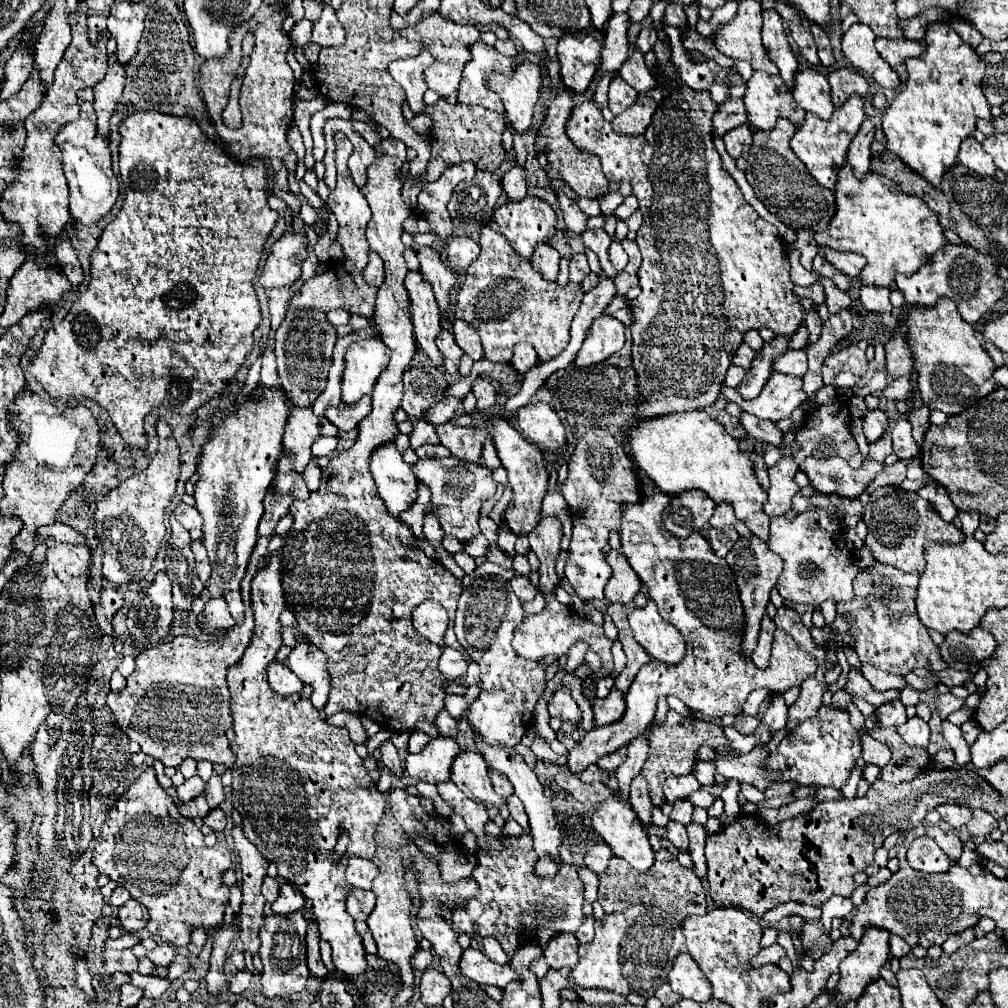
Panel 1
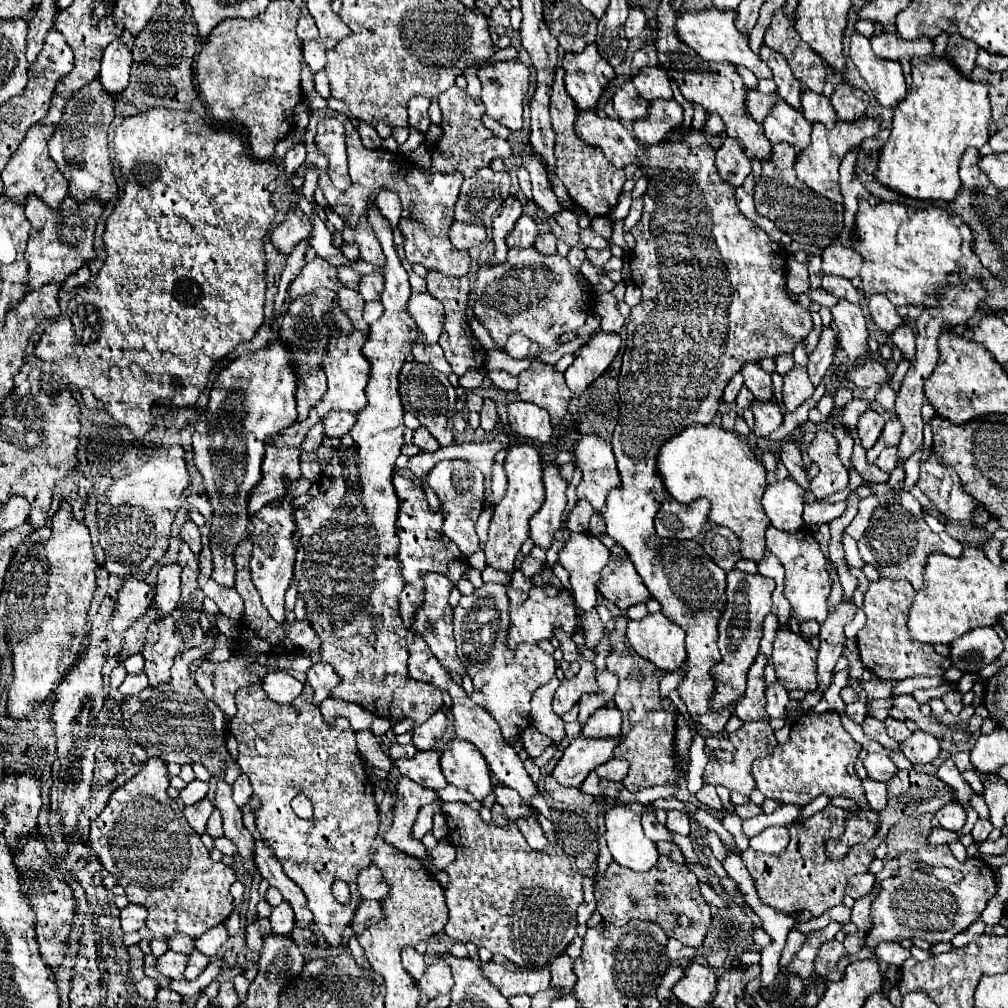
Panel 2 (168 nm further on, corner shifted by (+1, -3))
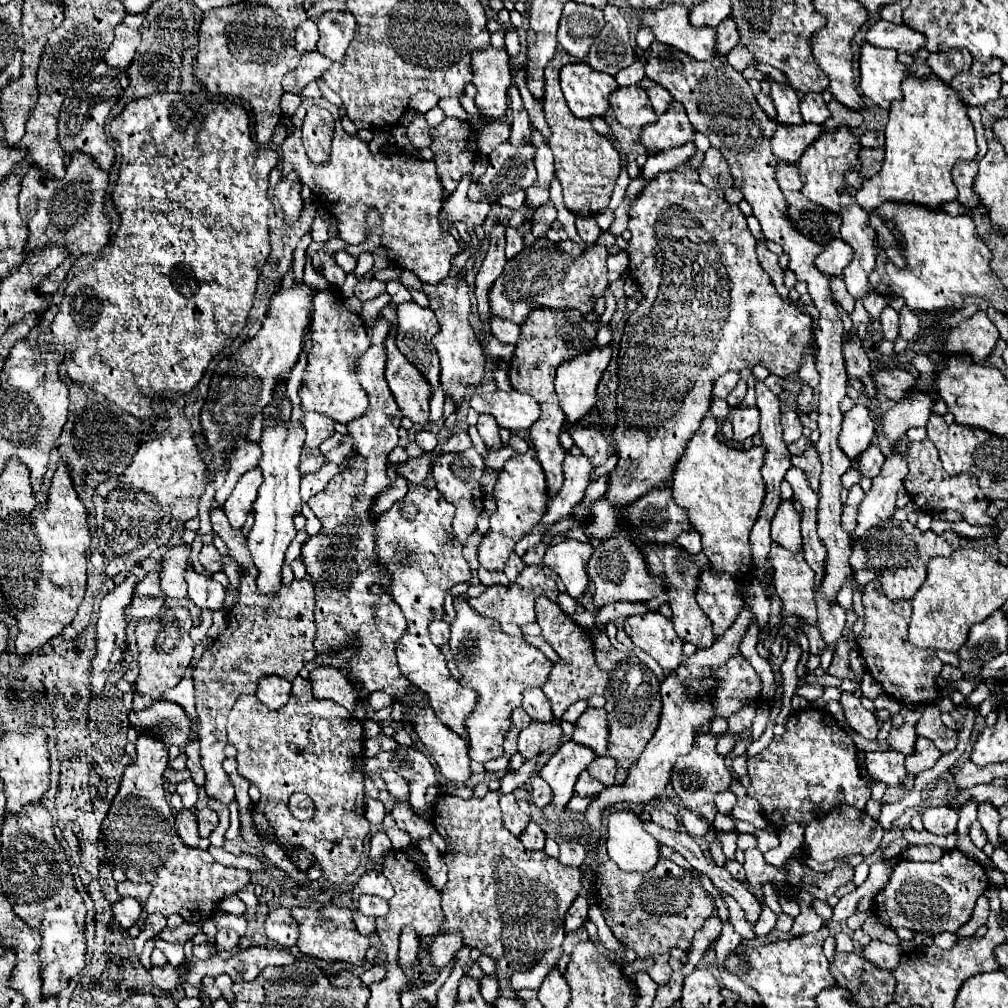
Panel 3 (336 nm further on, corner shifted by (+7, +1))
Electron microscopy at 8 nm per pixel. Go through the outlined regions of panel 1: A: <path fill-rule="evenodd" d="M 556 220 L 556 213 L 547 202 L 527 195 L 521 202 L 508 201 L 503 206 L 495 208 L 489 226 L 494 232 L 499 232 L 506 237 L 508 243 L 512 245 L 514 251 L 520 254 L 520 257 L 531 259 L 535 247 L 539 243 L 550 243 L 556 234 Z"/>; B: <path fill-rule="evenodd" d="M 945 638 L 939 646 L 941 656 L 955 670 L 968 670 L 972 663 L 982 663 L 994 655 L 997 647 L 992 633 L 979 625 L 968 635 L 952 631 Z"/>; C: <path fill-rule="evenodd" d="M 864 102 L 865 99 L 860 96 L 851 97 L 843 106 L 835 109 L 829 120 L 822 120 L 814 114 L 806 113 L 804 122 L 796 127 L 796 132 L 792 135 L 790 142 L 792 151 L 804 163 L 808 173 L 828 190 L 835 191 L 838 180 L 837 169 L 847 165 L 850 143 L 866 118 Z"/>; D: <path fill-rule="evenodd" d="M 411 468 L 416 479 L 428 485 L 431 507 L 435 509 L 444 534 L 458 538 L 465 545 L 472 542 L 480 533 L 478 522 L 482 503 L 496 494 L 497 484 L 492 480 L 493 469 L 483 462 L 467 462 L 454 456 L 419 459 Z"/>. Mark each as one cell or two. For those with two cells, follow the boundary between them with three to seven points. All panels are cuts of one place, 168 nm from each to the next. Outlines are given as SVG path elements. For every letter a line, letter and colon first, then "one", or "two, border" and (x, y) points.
A: one
B: one
C: one
D: one

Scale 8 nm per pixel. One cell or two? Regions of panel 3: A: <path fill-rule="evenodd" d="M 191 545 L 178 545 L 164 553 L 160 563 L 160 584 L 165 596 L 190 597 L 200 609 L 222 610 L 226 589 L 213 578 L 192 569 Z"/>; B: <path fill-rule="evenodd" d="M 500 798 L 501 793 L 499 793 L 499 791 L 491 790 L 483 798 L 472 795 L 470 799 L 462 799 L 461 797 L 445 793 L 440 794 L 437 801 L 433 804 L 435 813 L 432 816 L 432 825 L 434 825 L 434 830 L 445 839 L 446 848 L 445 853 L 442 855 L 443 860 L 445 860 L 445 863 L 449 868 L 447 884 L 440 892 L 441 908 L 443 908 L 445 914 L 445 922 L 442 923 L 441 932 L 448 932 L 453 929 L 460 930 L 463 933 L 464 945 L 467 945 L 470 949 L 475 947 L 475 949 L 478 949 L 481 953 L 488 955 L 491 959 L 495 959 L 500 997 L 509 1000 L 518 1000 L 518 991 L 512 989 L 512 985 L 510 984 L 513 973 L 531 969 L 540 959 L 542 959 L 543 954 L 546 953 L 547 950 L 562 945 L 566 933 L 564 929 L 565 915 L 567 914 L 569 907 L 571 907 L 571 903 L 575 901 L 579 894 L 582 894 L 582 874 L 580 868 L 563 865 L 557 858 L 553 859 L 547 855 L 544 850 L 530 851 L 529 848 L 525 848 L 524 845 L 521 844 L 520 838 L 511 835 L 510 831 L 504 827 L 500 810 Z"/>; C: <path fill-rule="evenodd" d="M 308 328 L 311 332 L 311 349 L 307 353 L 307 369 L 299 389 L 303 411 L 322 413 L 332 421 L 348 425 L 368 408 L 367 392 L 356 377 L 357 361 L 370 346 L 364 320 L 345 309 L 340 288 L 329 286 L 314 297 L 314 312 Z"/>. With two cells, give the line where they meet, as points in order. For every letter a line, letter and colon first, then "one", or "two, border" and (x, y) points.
A: two, border (191, 569), (183, 576), (187, 585), (188, 596)
B: one
C: one

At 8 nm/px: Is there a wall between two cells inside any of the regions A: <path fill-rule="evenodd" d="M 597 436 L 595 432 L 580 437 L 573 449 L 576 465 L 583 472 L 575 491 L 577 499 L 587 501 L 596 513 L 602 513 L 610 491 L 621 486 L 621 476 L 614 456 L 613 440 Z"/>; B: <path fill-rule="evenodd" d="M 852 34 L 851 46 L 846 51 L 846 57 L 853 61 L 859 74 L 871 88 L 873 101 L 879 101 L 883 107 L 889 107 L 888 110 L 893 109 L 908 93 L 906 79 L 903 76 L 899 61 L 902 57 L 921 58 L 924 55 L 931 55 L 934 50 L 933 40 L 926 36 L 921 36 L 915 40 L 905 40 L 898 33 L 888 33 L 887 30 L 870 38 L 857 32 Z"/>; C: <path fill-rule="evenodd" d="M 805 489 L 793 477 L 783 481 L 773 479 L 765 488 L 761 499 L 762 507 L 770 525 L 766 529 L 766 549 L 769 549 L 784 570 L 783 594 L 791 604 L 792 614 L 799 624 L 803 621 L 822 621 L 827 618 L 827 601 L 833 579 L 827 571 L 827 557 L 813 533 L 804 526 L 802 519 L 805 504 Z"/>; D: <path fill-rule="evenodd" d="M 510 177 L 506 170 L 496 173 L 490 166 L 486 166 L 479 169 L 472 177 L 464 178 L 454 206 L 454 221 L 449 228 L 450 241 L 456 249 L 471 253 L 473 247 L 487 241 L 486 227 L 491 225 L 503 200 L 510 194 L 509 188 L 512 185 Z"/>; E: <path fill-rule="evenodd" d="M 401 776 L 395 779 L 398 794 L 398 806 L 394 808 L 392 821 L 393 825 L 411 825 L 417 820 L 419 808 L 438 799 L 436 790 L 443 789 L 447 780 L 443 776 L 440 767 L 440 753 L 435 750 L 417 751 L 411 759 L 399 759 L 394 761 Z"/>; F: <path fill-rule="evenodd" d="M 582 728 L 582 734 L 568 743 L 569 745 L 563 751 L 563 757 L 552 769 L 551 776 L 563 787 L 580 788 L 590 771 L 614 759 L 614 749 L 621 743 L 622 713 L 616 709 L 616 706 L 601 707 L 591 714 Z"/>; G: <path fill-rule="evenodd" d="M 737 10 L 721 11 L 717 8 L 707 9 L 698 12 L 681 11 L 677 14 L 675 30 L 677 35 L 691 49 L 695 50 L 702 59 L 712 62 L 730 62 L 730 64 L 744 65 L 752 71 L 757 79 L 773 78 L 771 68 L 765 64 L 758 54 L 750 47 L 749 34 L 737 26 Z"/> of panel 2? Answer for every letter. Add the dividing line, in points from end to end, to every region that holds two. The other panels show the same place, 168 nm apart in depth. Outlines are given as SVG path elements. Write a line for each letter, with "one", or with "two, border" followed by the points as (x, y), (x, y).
A: one
B: two, border (870, 38), (869, 42), (872, 50), (877, 55), (898, 62)
C: two, border (770, 525), (772, 524), (777, 528), (788, 531), (805, 527)
D: two, border (454, 220), (476, 221), (487, 225)
E: two, border (401, 776), (406, 776), (423, 787), (435, 790)
F: two, border (581, 735), (593, 738), (619, 736)
G: one

